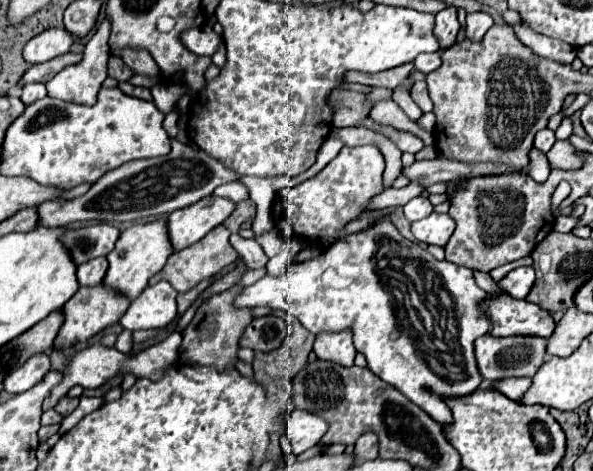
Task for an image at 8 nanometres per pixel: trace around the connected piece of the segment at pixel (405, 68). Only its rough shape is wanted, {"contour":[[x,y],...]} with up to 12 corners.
{"contour":[[414,64],[364,74],[346,72],[348,82],[364,86],[384,86],[394,90],[400,86]]}

